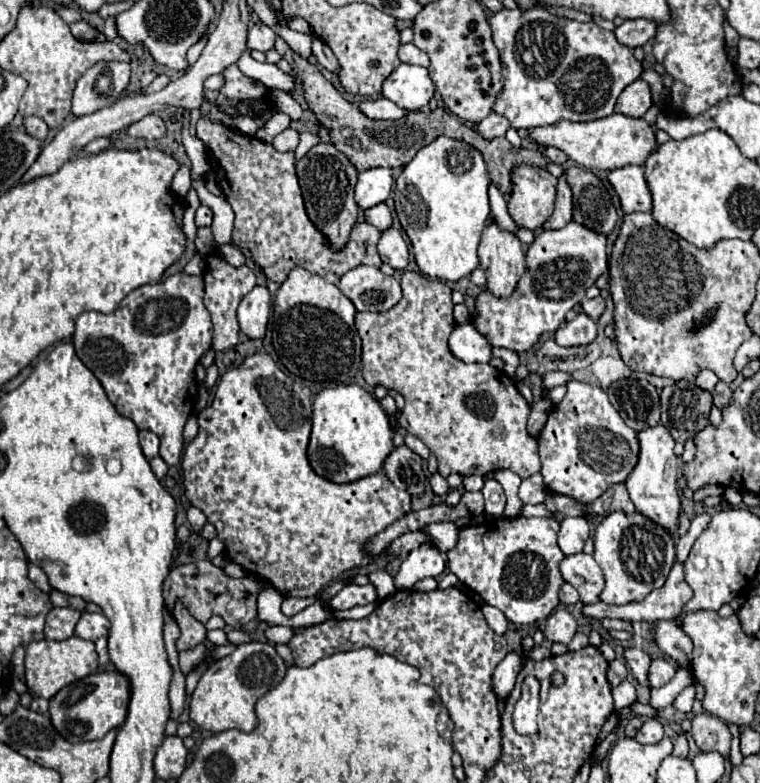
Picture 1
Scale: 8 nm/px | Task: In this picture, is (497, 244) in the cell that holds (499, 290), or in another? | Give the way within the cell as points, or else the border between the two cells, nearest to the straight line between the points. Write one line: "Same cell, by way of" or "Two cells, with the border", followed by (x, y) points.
Same cell, by way of (498, 279), (492, 248)

